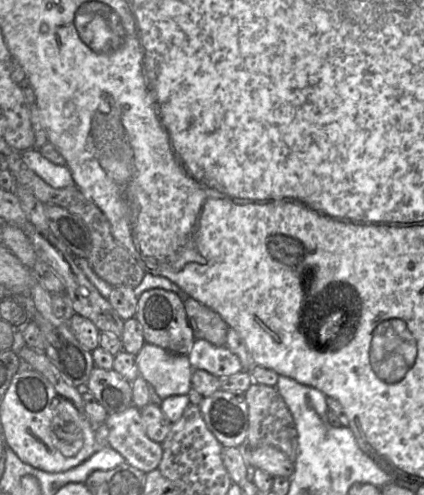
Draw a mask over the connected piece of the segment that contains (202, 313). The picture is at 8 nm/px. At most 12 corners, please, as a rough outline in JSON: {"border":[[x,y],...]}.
{"border":[[195,299],[184,301],[196,339],[226,346],[228,325]]}

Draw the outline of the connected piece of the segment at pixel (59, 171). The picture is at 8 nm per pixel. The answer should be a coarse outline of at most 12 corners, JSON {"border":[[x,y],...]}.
{"border":[[37,149],[22,152],[30,170],[52,188],[75,185],[66,166]]}

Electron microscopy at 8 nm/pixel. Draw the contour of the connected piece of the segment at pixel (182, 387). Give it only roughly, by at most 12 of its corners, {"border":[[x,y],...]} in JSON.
{"border":[[146,343],[136,355],[139,376],[163,400],[187,395],[187,355]]}

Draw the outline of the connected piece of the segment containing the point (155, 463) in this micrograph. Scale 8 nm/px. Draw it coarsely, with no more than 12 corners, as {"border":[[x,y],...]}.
{"border":[[140,409],[108,415],[108,446],[145,474],[162,446],[148,437]]}

